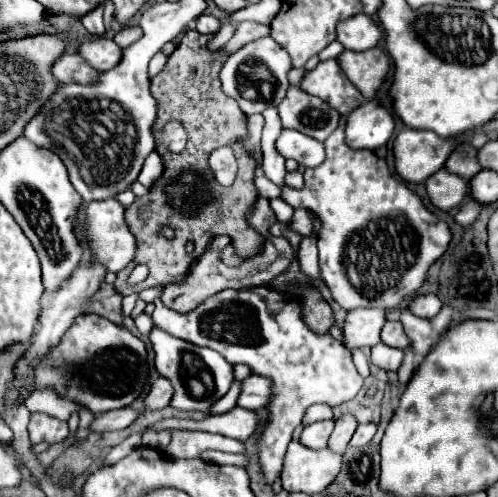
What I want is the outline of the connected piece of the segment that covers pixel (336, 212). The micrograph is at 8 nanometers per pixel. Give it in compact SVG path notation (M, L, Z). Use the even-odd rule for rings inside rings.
M267 108L263 118L263 172L283 188L281 198L285 202L293 208L311 210L321 218L323 228L317 240L319 266L333 300L345 310L359 306L397 308L405 296L421 288L431 264L445 254L451 242L447 222L429 212L421 196L391 174L385 158L379 158L373 150L353 150L347 146L345 116L341 116L339 128L324 142L325 162L315 170L307 170L305 188L287 188L283 182L287 174L285 158L275 148L283 132L277 108Z

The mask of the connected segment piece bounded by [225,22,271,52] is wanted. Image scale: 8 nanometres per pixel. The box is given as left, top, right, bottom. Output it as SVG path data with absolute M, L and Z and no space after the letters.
M241 22L237 26L235 36L225 44L225 50L227 52L237 52L237 48L243 48L245 44L249 44L257 38L269 36L269 32L271 32L269 26L263 26L263 24L257 24L257 22Z

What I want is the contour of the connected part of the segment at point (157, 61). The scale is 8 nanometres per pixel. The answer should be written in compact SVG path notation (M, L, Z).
M157 52L157 54L151 58L151 62L149 62L149 76L151 76L151 78L153 78L153 76L157 76L157 74L163 70L165 62L167 62L167 54Z

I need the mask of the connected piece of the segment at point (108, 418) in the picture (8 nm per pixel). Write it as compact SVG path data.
M121 408L121 410L115 410L115 412L105 412L105 414L99 414L93 420L91 430L93 432L123 430L123 428L131 426L141 414L143 414L143 410L135 410L135 408Z

